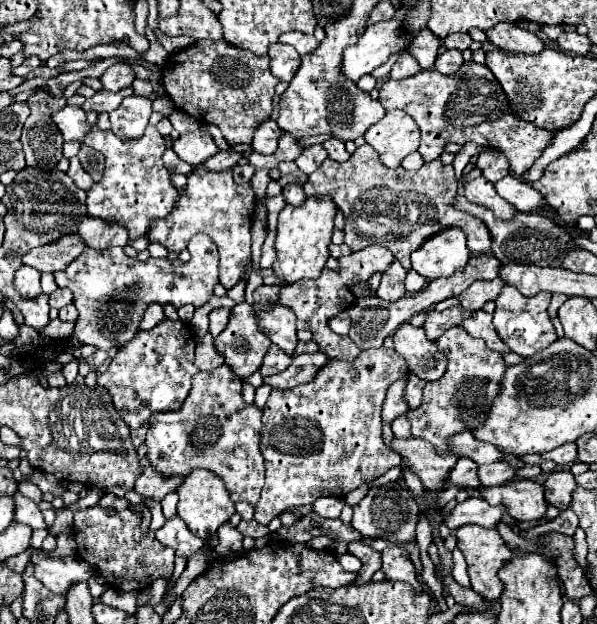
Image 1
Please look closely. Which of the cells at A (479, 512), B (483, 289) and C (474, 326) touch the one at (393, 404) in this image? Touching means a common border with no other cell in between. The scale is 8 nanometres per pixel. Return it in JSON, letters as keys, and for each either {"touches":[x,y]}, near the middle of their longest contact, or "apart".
{"A":"apart","B":"apart","C":"apart"}

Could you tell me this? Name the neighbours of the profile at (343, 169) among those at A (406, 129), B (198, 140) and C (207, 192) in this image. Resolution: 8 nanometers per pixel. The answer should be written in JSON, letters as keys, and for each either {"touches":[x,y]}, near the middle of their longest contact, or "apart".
{"A":{"touches":[381,158]},"B":"apart","C":"apart"}

